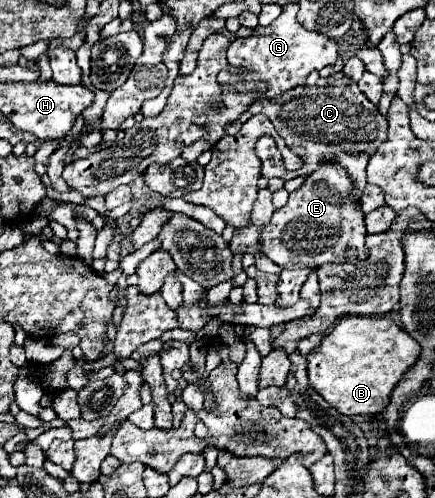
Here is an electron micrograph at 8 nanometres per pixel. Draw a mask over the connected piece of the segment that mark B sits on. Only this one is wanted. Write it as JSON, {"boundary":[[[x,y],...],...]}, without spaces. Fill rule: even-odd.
{"boundary":[[[345,317],[321,339],[319,347],[307,355],[309,385],[341,415],[379,415],[389,405],[391,391],[403,377],[403,371],[415,363],[415,355],[419,355],[419,343],[399,329],[395,321],[387,317]]]}

